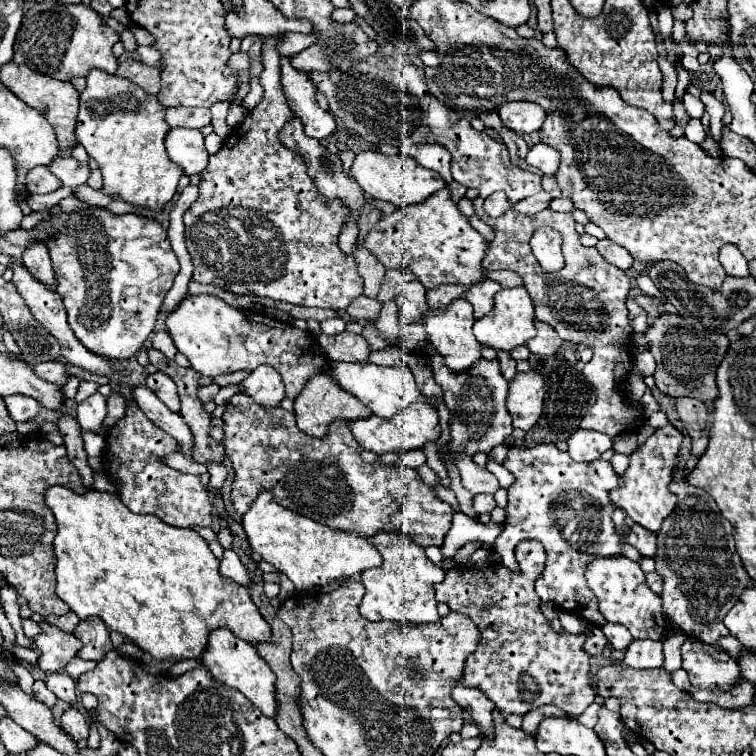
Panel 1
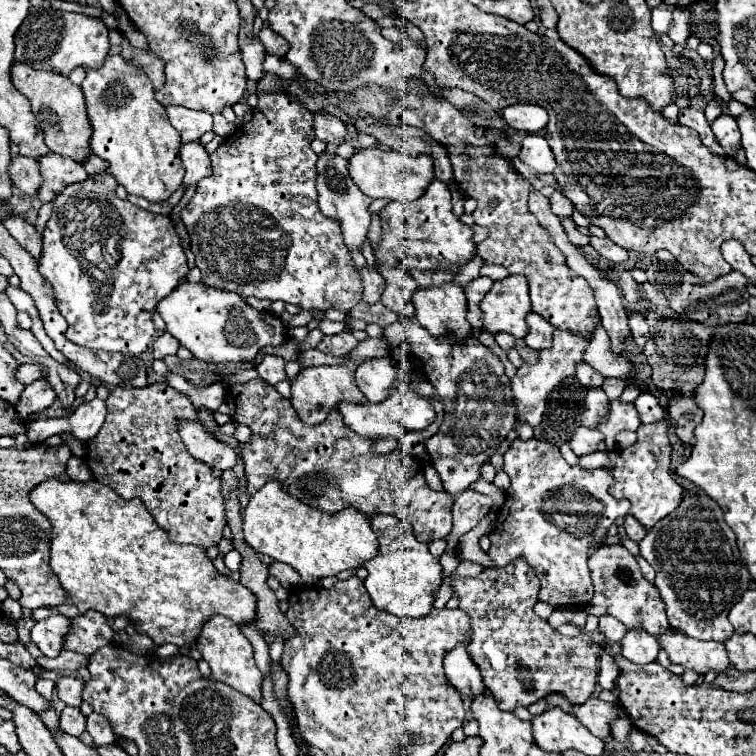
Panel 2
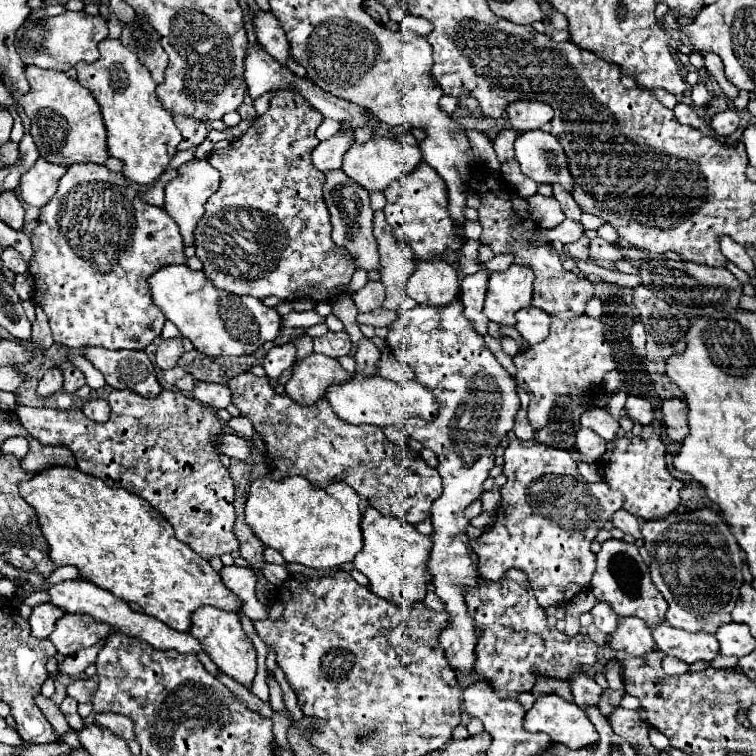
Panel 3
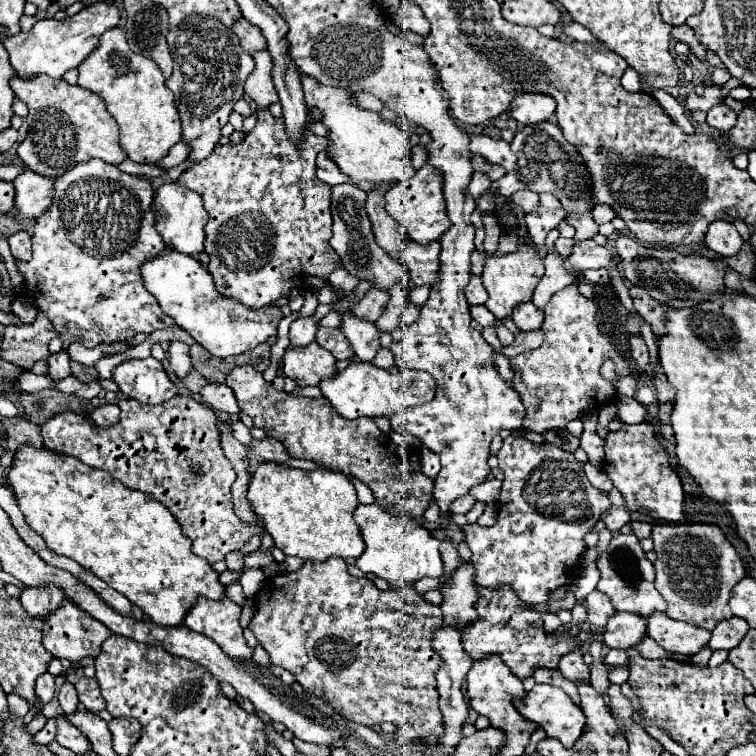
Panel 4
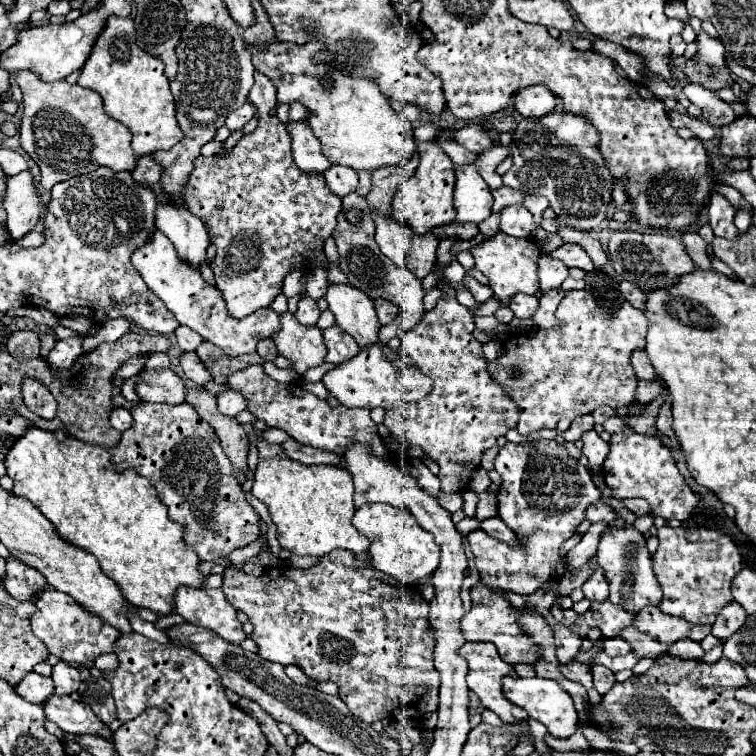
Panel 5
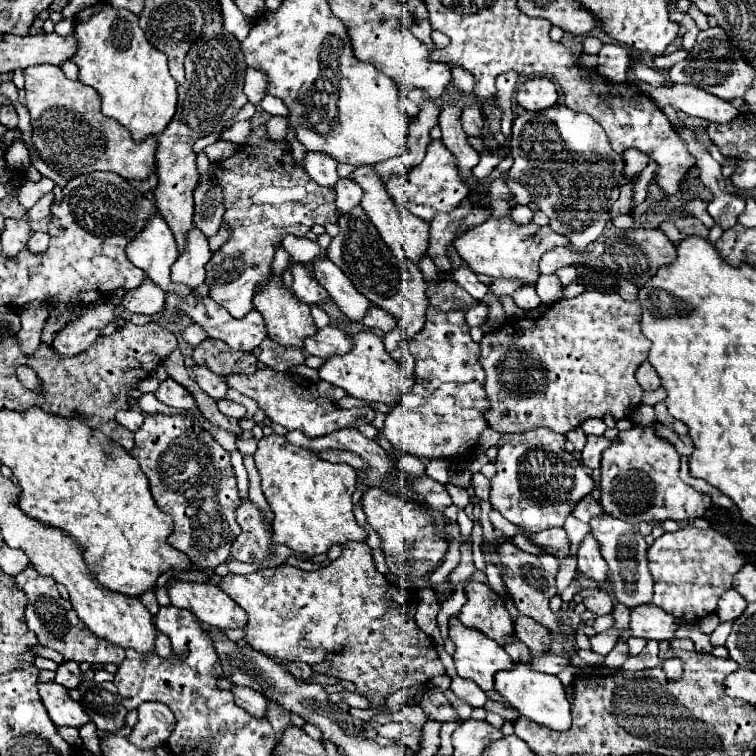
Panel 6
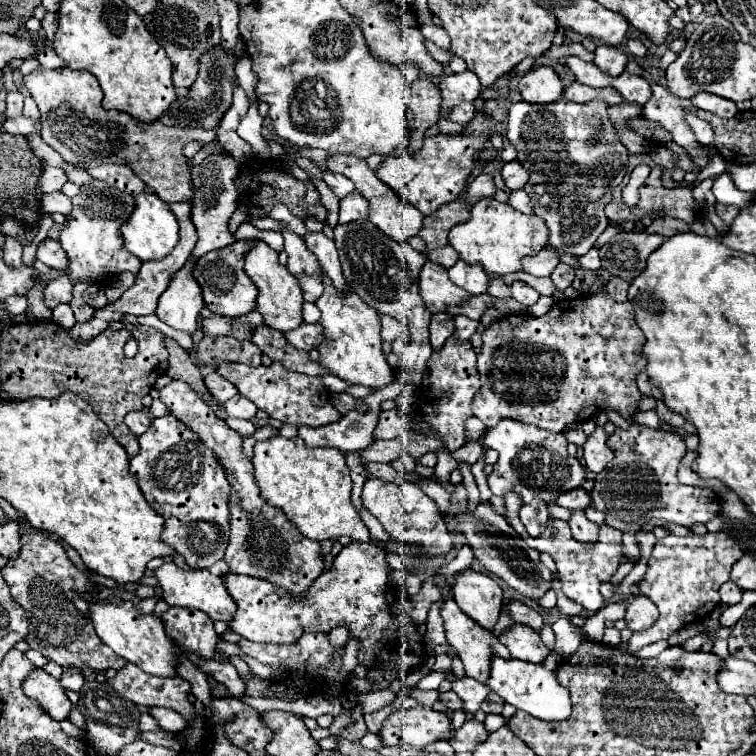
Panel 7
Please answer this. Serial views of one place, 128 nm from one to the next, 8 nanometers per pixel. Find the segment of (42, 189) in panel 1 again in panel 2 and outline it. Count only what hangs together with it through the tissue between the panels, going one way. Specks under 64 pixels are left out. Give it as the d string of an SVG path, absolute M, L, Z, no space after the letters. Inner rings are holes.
M14 156L12 164L10 164L10 176L16 188L20 188L24 194L34 196L42 184L42 176L40 176L40 168L38 162L26 156Z

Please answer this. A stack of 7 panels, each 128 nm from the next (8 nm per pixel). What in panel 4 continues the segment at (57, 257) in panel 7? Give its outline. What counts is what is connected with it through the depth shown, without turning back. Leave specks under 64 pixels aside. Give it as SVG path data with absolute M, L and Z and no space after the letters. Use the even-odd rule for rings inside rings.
M16 232L14 236L8 238L8 244L10 244L10 252L16 260L28 262L32 258L32 238L28 232Z

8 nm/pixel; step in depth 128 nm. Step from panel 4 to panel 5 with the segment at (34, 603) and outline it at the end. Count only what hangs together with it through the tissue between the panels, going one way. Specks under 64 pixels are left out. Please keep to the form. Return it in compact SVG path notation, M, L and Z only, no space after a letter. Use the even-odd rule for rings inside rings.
M10 558L6 564L6 580L4 588L16 598L16 600L36 600L36 596L44 590L48 590L48 582L36 568L30 568L22 564L16 558Z

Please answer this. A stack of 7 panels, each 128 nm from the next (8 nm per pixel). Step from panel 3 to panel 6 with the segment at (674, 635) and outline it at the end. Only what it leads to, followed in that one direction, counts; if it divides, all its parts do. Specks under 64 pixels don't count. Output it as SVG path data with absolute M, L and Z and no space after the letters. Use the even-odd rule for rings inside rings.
M644 604L632 610L630 630L632 636L642 636L646 640L672 640L676 632L676 618L656 604ZM715 612L712 614L708 614L708 616L704 616L702 620L700 620L700 630L704 632L704 634L710 635L714 632L714 628L720 624L720 620L718 620L718 616Z

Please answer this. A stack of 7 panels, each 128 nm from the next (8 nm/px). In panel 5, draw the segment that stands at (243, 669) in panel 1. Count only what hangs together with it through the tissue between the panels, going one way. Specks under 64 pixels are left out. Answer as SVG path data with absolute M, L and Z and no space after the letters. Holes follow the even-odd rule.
M180 586L176 590L176 614L194 626L212 630L230 644L240 646L246 638L242 624L236 618L236 610L226 600L222 590Z

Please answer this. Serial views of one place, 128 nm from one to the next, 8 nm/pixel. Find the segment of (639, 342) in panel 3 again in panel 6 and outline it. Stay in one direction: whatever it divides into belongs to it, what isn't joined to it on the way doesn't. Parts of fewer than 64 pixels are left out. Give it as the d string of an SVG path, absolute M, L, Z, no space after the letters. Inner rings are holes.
M648 362L640 364L640 368L636 370L636 380L644 390L656 390L660 386L660 378L658 378L656 370Z

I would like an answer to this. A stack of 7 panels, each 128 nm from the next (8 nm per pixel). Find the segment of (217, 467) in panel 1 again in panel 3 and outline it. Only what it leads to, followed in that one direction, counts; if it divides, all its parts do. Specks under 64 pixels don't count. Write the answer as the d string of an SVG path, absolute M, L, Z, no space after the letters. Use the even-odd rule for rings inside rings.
M224 434L220 436L220 440L216 442L216 450L228 458L236 458L236 460L246 460L250 456L250 444L236 436L236 434Z

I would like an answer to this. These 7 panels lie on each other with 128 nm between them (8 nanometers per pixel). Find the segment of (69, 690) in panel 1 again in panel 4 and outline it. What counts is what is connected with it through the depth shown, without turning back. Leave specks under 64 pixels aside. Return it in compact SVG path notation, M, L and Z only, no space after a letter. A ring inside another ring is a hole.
M84 676L74 686L76 686L76 692L78 692L78 700L84 704L86 710L98 712L98 710L106 708L106 702L100 694L100 686L98 686L96 678L86 678Z

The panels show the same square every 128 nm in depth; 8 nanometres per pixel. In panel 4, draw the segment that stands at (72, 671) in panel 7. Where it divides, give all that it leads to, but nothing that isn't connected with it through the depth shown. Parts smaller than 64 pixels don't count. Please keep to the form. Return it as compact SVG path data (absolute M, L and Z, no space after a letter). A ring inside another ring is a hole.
M64 682L64 686L58 692L58 700L60 700L60 708L62 708L62 712L66 716L70 716L72 712L76 712L76 708L78 708L78 696L76 696L74 684Z

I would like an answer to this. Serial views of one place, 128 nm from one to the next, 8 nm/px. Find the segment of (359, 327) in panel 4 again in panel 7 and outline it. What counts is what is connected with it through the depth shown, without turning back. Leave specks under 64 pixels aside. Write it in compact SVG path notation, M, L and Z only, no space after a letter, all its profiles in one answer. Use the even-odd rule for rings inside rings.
M308 232L304 236L304 242L308 244L308 250L316 256L318 264L322 266L322 270L328 274L328 278L332 280L334 288L338 292L346 292L348 290L348 282L344 280L342 276L342 268L340 268L340 260L338 260L338 254L336 254L336 246L334 246L334 240L326 238L324 234L314 234L314 232Z

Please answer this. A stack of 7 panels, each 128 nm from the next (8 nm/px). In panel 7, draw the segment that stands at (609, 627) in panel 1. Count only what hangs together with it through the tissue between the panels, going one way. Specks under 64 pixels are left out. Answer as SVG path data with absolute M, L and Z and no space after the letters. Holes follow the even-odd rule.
M572 512L570 528L572 528L572 536L584 544L592 544L592 540L596 540L598 536L598 526L592 524L584 512Z

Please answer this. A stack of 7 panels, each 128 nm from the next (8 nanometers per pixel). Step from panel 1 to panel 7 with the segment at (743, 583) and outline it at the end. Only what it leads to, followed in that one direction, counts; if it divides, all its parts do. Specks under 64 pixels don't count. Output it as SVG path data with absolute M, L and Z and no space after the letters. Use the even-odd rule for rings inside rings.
M707 532L705 535L694 534L686 537L679 537L674 534L657 541L650 562L648 572L642 582L638 582L638 588L644 596L648 596L660 610L658 622L644 630L634 632L630 650L636 652L646 644L652 644L656 640L666 640L670 634L678 632L686 624L704 620L706 614L710 614L720 604L720 586L730 580L730 568L734 562L742 558L742 550L736 546L736 540L720 532ZM684 546L684 548L678 548ZM692 546L692 550L688 548ZM694 547L705 547L696 548Z

